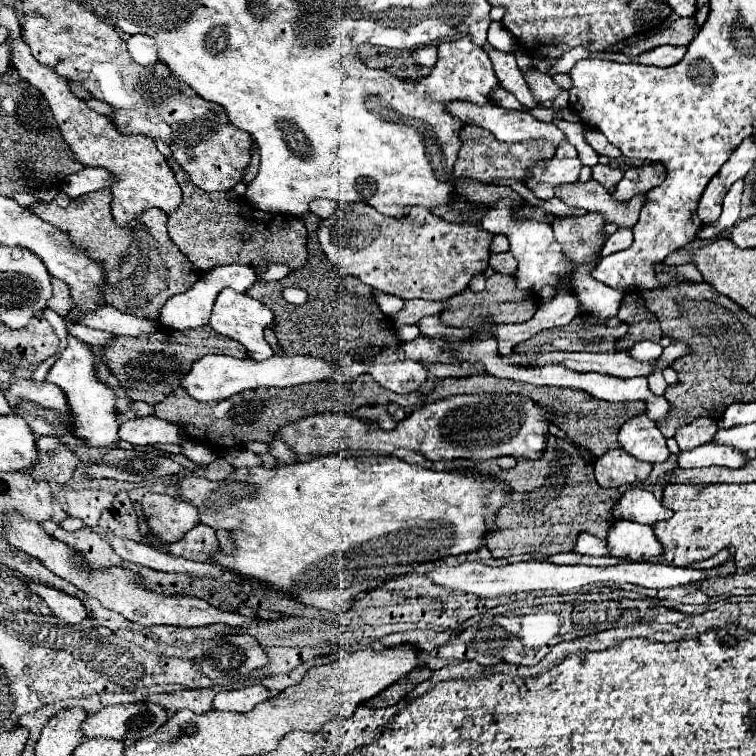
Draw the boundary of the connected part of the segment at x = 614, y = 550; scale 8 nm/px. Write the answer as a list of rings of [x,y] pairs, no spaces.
[[[617,520],[607,534],[609,554],[621,560],[649,560],[663,552],[653,528],[631,520]]]

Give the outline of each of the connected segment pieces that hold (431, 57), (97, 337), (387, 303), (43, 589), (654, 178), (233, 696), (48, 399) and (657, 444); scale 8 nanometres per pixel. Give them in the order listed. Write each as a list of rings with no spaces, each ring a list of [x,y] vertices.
[[[423,46],[423,48],[417,48],[415,52],[415,62],[421,64],[421,66],[433,66],[435,60],[437,60],[437,48],[435,46]]]
[[[71,326],[69,332],[73,336],[77,336],[79,340],[91,344],[91,346],[107,346],[111,342],[115,342],[115,336],[109,334],[109,332],[103,332],[103,330],[91,330],[87,326]]]
[[[375,290],[375,300],[377,300],[381,312],[383,312],[385,316],[389,316],[389,318],[395,316],[395,314],[403,308],[403,300],[401,300],[399,296],[391,296],[391,294],[379,292],[379,290]]]
[[[27,582],[27,588],[31,592],[35,592],[37,596],[41,596],[59,620],[73,622],[73,624],[75,622],[79,624],[79,622],[85,620],[85,608],[77,598],[71,598],[63,592],[57,592],[55,588],[49,588],[49,586],[43,586],[43,584],[37,584],[37,582]]]
[[[643,164],[639,168],[627,168],[621,182],[617,184],[613,196],[615,196],[615,200],[629,200],[637,192],[647,192],[647,190],[659,186],[663,180],[665,180],[663,166]]]
[[[257,684],[257,686],[247,686],[241,690],[219,692],[213,700],[213,708],[223,712],[251,712],[259,702],[267,698],[269,698],[269,690]]]
[[[13,380],[11,386],[5,390],[5,396],[13,412],[23,416],[35,434],[57,436],[57,438],[71,436],[71,424],[73,424],[71,410],[67,408],[67,396],[63,396],[63,390],[59,386],[49,382],[35,384],[31,380]]]
[[[645,414],[623,424],[623,428],[619,430],[619,444],[631,456],[651,464],[665,462],[669,458],[665,436]]]

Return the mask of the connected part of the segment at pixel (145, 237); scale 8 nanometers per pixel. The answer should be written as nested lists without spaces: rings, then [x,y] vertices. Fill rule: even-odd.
[[[99,190],[73,198],[67,208],[61,208],[55,202],[39,202],[31,208],[31,212],[65,230],[93,260],[103,262],[107,274],[107,286],[103,286],[107,304],[121,312],[157,320],[161,306],[171,296],[191,288],[201,276],[201,272],[187,260],[187,256],[179,252],[179,248],[169,238],[165,226],[167,214],[163,210],[149,208],[131,224],[119,226],[111,216],[111,192]]]

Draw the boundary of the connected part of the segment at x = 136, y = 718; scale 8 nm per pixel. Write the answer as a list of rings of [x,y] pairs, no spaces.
[[[137,702],[125,706],[109,706],[97,714],[89,714],[81,724],[85,738],[111,738],[131,744],[151,736],[167,720],[167,712],[157,704]]]

